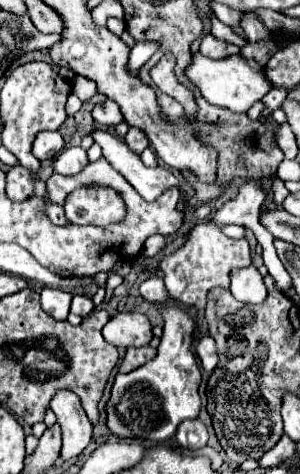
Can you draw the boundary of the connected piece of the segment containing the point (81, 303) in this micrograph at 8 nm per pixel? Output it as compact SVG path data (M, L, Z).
M75 294L73 296L73 304L71 304L71 312L73 314L77 314L77 316L89 316L91 312L93 312L93 302L91 302L91 298L87 298L87 296L79 296L79 294Z

